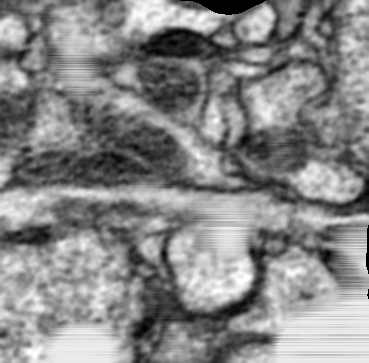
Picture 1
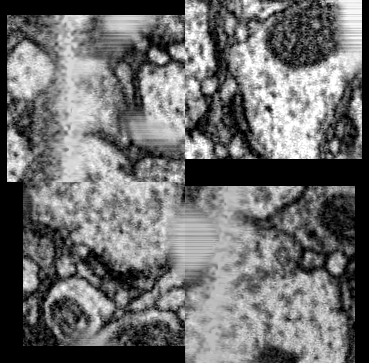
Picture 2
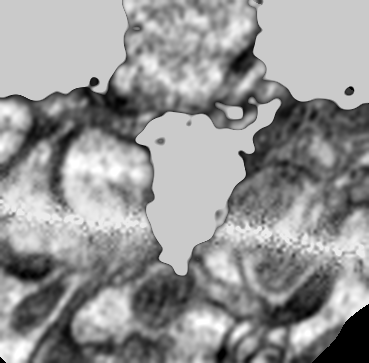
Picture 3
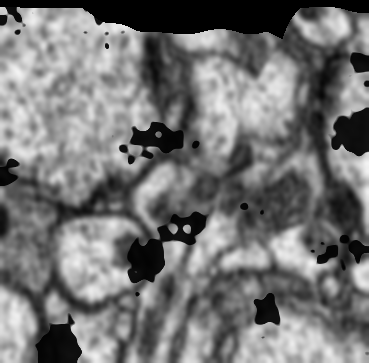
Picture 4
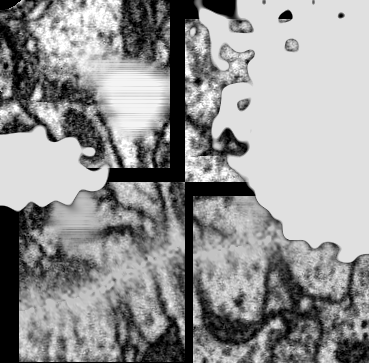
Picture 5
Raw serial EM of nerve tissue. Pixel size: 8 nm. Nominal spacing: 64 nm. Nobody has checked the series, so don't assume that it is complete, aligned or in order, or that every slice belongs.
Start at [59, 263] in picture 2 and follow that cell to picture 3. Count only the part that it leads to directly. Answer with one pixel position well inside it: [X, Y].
[252, 342]

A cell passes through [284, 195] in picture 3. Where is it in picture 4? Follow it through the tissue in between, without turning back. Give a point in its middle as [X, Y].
[218, 232]

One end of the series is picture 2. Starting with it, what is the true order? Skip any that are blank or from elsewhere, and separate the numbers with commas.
2, 4, 5, 1, 3

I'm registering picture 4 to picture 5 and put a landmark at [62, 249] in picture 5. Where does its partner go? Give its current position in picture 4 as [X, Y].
[301, 282]

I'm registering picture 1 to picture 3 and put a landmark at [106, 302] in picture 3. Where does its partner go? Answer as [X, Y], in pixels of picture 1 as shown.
[316, 188]

